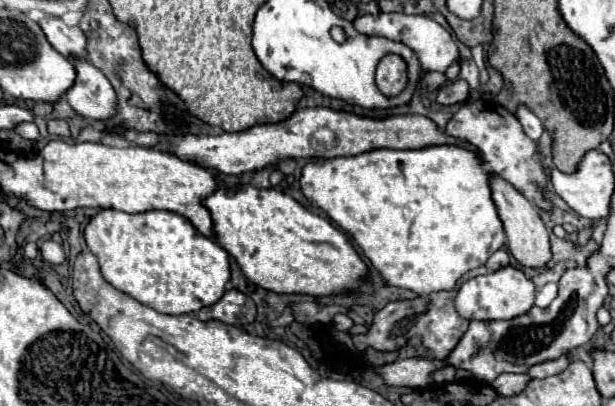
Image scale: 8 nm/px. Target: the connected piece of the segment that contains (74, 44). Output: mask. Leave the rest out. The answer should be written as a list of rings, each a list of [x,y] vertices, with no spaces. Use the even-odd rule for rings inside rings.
[[[44,19],[44,21],[40,21],[40,27],[46,33],[50,45],[58,53],[62,53],[68,59],[72,59],[72,57],[88,59],[88,51],[86,51],[88,41],[80,27],[66,27],[62,23],[62,19]]]

